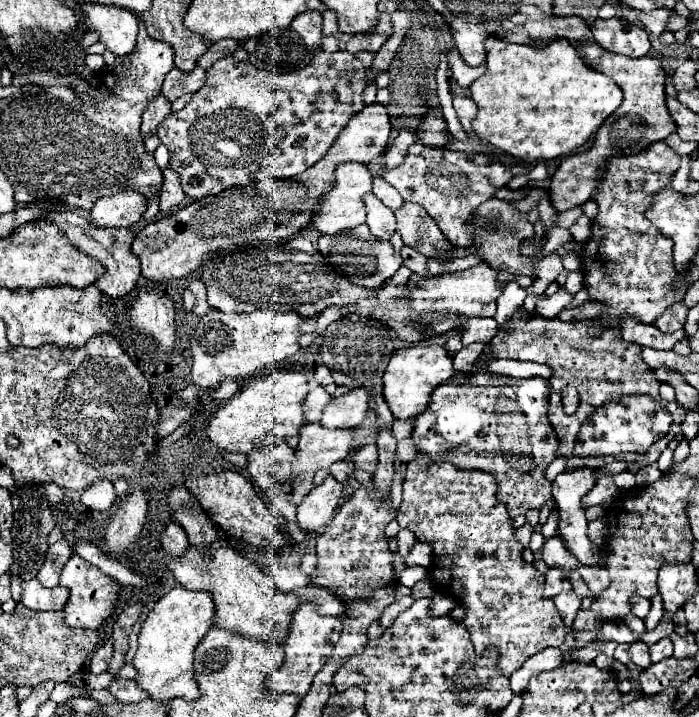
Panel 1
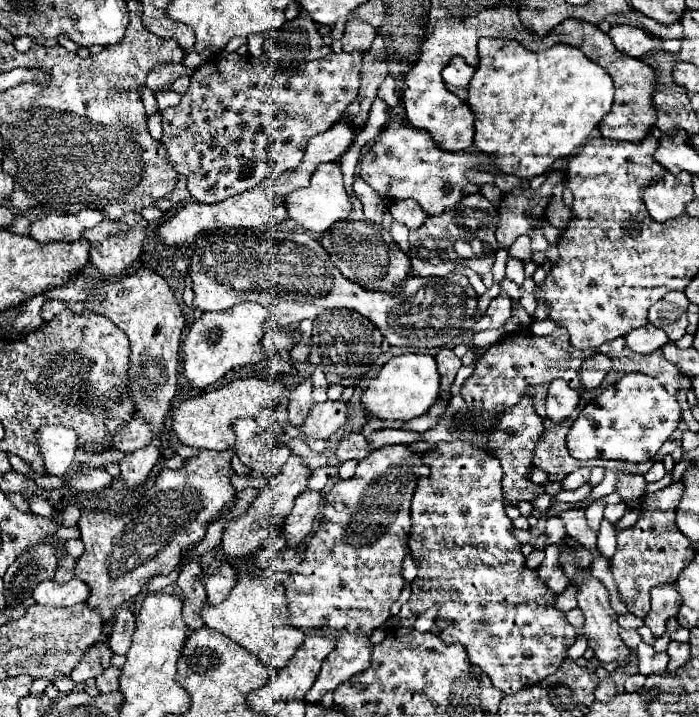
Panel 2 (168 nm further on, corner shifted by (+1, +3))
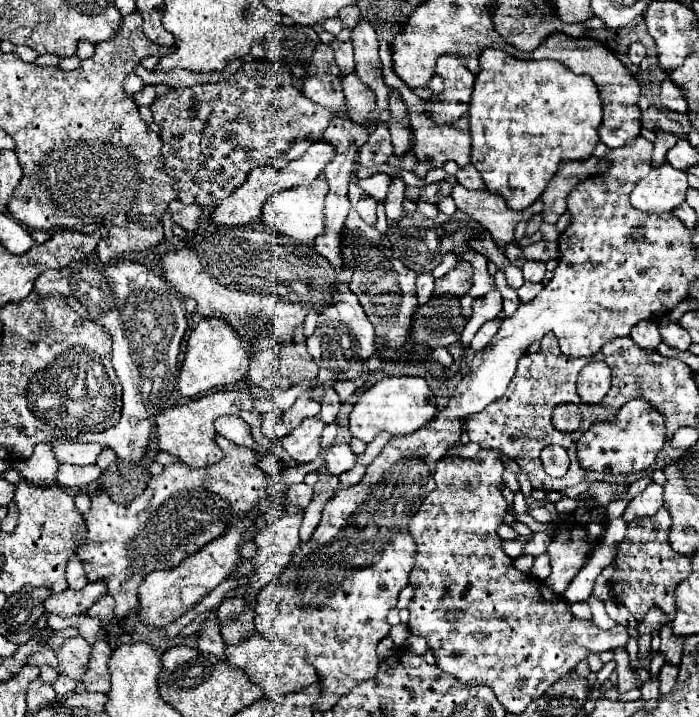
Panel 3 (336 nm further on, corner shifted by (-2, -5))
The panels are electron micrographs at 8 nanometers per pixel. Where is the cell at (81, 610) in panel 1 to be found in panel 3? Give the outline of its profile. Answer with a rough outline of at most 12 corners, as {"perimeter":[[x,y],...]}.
{"perimeter":[[256,454],[170,464],[128,506],[92,494],[78,550],[116,618],[264,504]]}

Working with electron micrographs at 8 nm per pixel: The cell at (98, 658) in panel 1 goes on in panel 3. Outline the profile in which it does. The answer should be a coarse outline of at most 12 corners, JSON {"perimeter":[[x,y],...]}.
{"perimeter":[[82,636],[56,652],[68,678],[82,682],[92,646]]}

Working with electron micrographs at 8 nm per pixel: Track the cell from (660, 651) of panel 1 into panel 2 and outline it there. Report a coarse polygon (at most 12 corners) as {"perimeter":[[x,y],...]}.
{"perimeter":[[651,646],[637,648],[639,674],[663,674],[667,652],[655,652]]}

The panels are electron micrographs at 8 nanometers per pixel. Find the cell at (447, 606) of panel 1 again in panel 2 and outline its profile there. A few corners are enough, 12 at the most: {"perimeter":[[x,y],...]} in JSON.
{"perimeter":[[435,606],[415,620],[413,628],[429,632],[435,624]]}

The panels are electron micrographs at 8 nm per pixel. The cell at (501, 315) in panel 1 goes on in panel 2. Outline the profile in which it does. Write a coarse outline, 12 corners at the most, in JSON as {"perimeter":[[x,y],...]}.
{"perimeter":[[511,256],[507,260],[507,278],[521,286],[525,280],[523,262]]}

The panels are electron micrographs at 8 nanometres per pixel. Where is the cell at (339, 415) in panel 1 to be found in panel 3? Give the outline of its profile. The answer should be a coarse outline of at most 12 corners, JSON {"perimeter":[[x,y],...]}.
{"perimeter":[[306,418],[278,444],[298,462],[320,456],[324,422]]}

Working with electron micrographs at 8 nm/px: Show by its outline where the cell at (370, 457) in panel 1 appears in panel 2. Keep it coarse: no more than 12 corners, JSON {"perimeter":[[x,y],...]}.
{"perimeter":[[343,436],[335,450],[339,462],[369,456],[365,436]]}

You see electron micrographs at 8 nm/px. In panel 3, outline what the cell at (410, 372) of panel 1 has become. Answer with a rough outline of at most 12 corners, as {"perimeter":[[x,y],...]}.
{"perimeter":[[422,376],[370,386],[350,412],[362,442],[412,434],[436,416]]}

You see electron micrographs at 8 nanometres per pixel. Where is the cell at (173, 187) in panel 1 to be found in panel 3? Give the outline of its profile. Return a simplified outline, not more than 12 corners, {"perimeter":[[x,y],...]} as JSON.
{"perimeter":[[178,198],[168,204],[172,220],[184,230],[196,230],[200,206]]}

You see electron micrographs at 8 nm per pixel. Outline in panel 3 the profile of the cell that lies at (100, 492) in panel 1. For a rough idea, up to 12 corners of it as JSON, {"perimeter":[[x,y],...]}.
{"perimeter":[[62,464],[58,486],[80,490],[100,478],[98,466]]}

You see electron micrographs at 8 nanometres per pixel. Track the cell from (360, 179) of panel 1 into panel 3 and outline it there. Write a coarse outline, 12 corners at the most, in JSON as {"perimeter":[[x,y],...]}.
{"perimeter":[[328,182],[270,196],[262,222],[312,244],[324,232]]}

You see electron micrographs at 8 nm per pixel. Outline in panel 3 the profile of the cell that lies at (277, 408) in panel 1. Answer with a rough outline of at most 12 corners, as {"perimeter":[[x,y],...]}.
{"perimeter":[[222,390],[156,416],[162,452],[192,468],[222,458],[214,420],[254,408]]}

